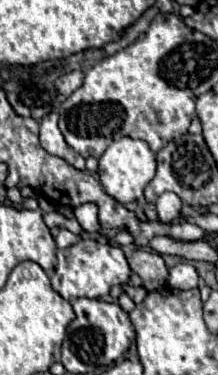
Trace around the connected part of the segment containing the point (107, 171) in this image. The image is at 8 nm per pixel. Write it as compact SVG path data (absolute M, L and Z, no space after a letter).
M120 138L112 142L106 152L100 156L100 166L98 166L98 178L104 190L118 200L120 204L130 204L142 198L146 184L156 176L156 154L148 148L146 142L142 140L132 140L132 138Z

